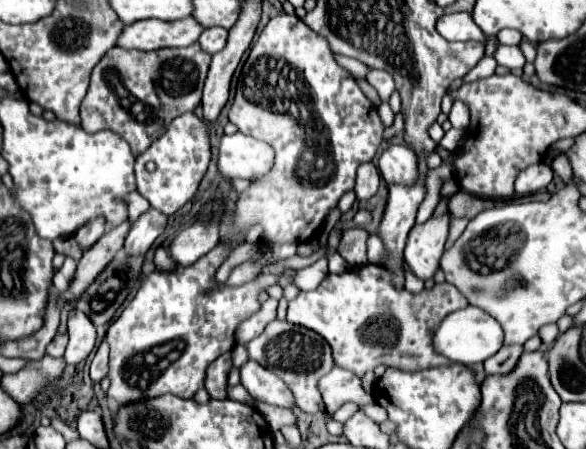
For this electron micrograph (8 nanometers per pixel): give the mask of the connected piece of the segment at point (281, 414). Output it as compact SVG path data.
M257 402L257 410L263 414L263 418L267 420L267 424L271 426L273 432L279 432L283 426L295 426L297 424L297 416L291 410L269 406L263 402Z

